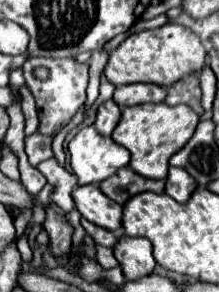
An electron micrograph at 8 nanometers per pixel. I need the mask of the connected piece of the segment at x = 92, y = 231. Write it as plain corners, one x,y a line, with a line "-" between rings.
81,220
81,226
85,228
87,236
93,238
95,244
99,244
99,246
107,246
107,248
115,246
115,242
117,242
117,236
115,236
115,234
111,234
111,232
107,232
107,230
103,230
103,228
95,226
95,224
91,224
89,220

